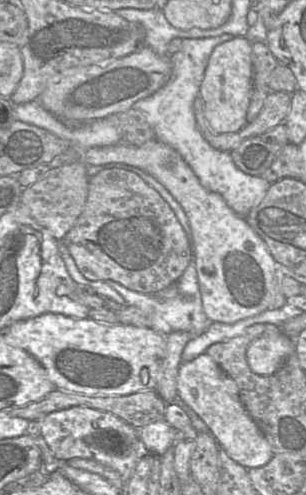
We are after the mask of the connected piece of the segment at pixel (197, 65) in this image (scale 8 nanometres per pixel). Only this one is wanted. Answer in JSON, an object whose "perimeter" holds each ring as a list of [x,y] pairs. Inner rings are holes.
{"perimeter":[[[223,34],[215,37],[183,39],[180,49],[168,56],[172,65],[168,82],[152,95],[135,102],[133,107],[146,117],[155,132],[156,139],[171,146],[181,155],[203,187],[219,194],[235,213],[245,217],[252,208],[260,204],[272,183],[261,176],[242,172],[234,164],[230,152],[213,148],[201,134],[194,113],[194,101],[213,49],[234,37],[231,34]]]}

